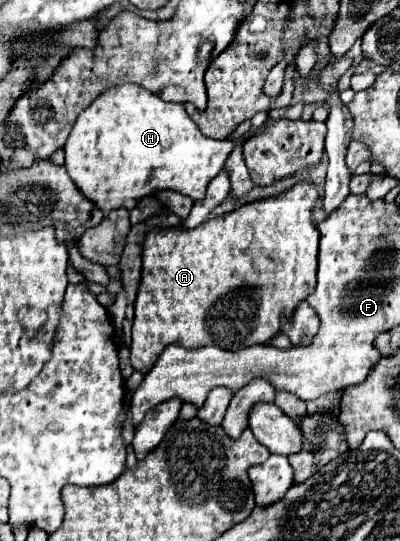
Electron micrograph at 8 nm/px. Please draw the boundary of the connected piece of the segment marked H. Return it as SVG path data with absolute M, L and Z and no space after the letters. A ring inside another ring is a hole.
M124 83L114 85L112 89L106 89L88 105L76 119L64 151L66 151L66 171L76 183L76 187L104 213L112 209L132 209L142 197L148 197L154 191L160 189L172 189L176 193L188 195L194 201L202 199L206 193L208 183L222 171L224 161L236 141L216 141L210 137L204 137L200 133L198 125L188 117L182 103L166 103L158 95L146 91L140 85Z

